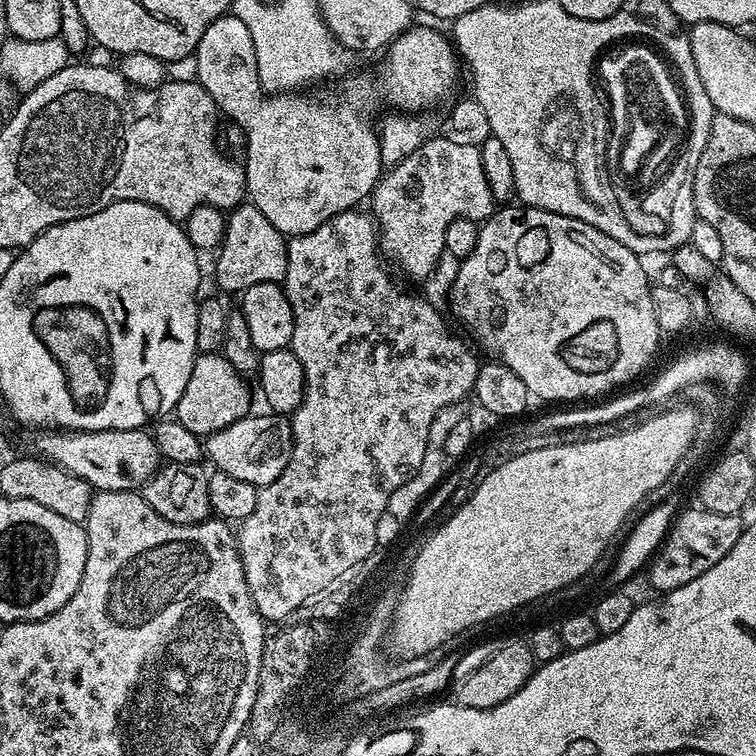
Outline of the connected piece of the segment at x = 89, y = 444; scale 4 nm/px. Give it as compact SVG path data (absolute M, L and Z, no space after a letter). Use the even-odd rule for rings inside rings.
M144 428L97 432L44 430L37 436L40 437L36 440L35 451L43 459L82 478L96 492L131 492L143 489L144 483L162 464L162 457L156 449L151 431Z

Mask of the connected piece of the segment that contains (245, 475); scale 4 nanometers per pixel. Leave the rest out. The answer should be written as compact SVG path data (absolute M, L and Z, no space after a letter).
M279 414L256 415L246 415L238 422L210 434L203 445L207 463L212 463L211 467L215 471L230 474L233 478L250 482L255 488L261 489L274 482L282 470L286 470L292 449L292 425Z

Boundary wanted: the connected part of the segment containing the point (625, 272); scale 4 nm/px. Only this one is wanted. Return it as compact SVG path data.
M515 206L516 208L504 208L492 213L487 220L480 224L480 233L478 234L478 242L474 246L474 250L469 256L463 257L460 262L460 269L458 270L458 278L454 278L454 286L452 287L452 295L450 297L450 308L456 311L458 319L464 323L464 328L470 335L476 339L475 347L479 349L481 353L489 352L493 361L504 364L510 370L514 370L514 374L518 374L518 378L522 378L522 382L526 382L529 393L533 397L541 396L544 400L574 400L570 402L580 402L583 396L598 396L594 398L600 398L603 392L608 392L611 388L616 388L619 384L624 384L627 380L632 380L648 363L652 360L652 355L656 352L656 347L660 344L662 339L662 333L658 326L658 318L654 318L654 302L652 301L652 289L653 285L648 284L648 276L644 273L644 264L637 253L632 252L626 246L622 246L622 242L614 242L614 238L610 238L606 234L602 234L602 230L594 230L594 226L586 226L586 222L578 222L578 218L566 218L562 214L550 214L546 210L538 210L537 208L530 208L527 206Z

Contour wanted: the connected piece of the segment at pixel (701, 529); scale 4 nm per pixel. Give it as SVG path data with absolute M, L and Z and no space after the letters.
M699 506L687 508L676 516L668 536L647 569L646 575L652 579L657 593L673 592L678 590L678 586L686 586L686 582L694 582L694 578L706 574L706 570L714 566L714 562L730 554L734 542L738 542L738 538L744 533L745 521L740 521L741 517L737 514L714 514Z

